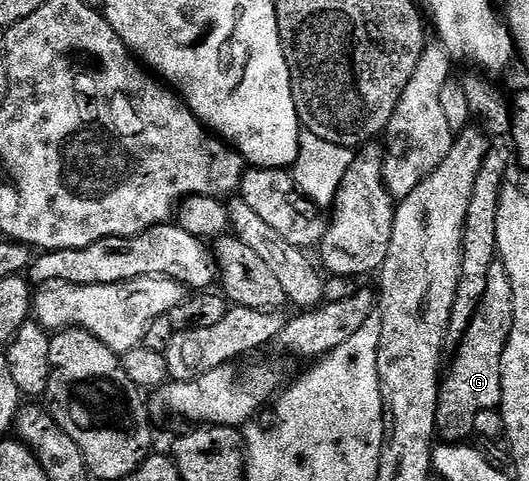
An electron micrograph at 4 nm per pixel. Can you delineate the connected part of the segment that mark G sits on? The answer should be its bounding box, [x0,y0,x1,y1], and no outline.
[435,261,511,431]

